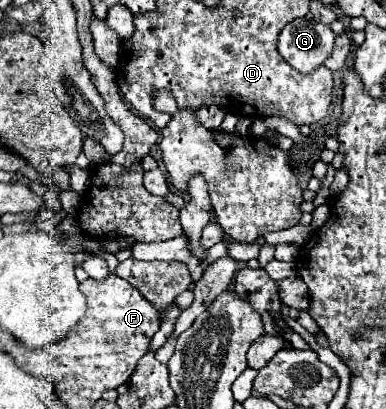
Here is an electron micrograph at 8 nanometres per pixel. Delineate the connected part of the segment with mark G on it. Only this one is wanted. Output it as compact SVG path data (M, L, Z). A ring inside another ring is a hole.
M301 17L283 27L283 31L279 33L277 49L293 69L311 73L319 65L323 65L327 53L331 53L333 41L335 33L331 31L331 27Z

